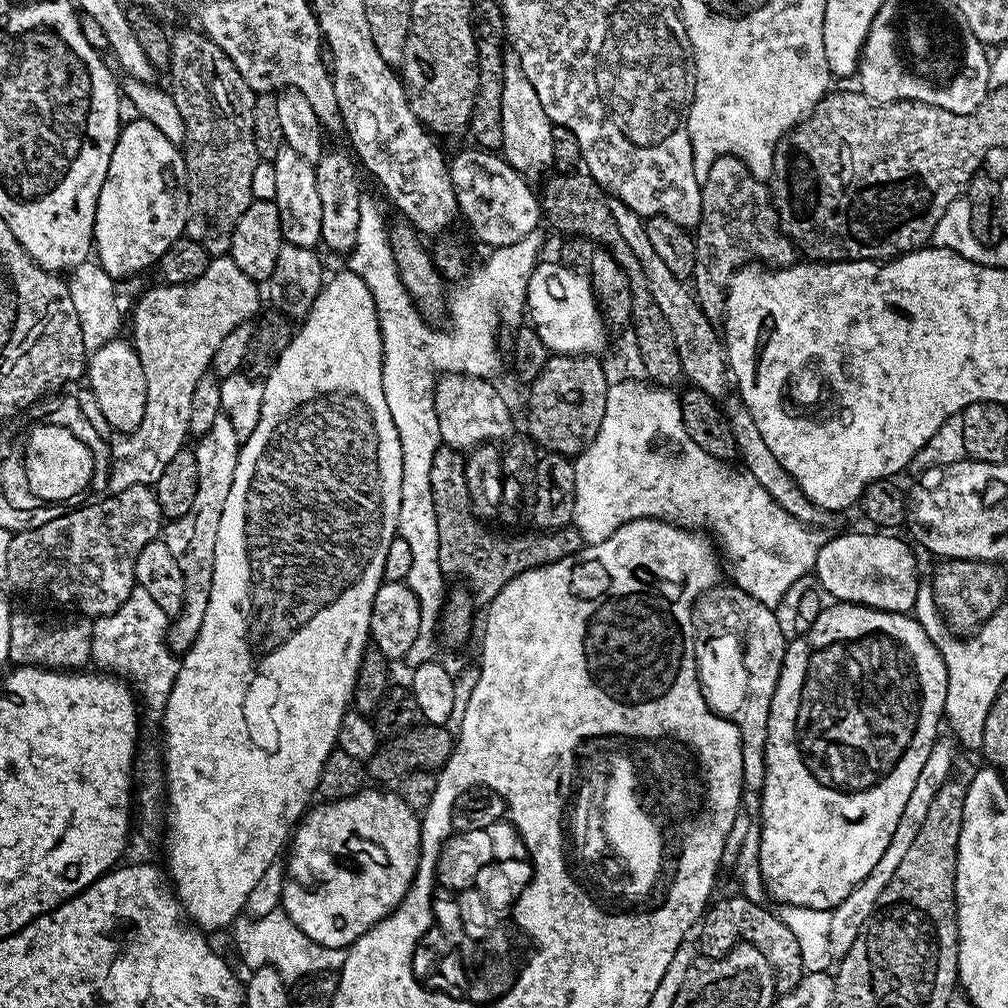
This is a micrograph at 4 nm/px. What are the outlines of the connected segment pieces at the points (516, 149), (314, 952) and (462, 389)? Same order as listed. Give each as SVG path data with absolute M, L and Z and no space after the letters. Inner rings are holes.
M508 54L502 60L504 66L504 85L502 86L502 142L500 148L504 161L525 178L533 178L539 172L547 173L553 167L554 142L552 141L553 123L546 110L542 110L542 102L538 102L538 94L534 94L534 86L522 74L520 61L515 55Z
M282 910L255 917L251 922L244 918L237 919L234 931L236 931L236 952L244 959L248 970L273 968L286 982L299 982L316 972L339 973L340 967L348 957L345 949L322 946L306 938L306 934L302 934L302 930L298 930L298 926L294 926L294 922Z
M450 372L437 379L434 397L436 417L441 441L447 447L471 450L481 444L503 441L513 435L512 412L503 394L492 382L483 376L465 376L462 372Z

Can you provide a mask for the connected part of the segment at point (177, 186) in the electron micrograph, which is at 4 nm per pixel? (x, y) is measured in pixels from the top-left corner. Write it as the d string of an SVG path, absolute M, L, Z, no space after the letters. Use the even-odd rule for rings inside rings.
M135 119L120 129L120 137L114 146L114 154L110 158L110 170L106 174L106 182L102 182L102 190L98 194L98 206L94 218L94 256L110 274L110 278L123 282L127 276L136 276L148 267L159 265L162 254L170 250L175 240L185 235L188 227L188 171L184 168L184 157L181 149L158 130L150 122Z

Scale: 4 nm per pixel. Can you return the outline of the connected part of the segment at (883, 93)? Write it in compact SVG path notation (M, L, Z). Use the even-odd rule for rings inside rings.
M887 7L880 8L874 18L874 22L868 31L868 37L864 43L864 48L860 52L860 63L858 65L858 84L859 91L872 100L877 100L879 104L897 103L900 100L917 100L930 106L938 106L942 110L950 110L954 114L970 114L978 110L978 106L989 94L989 80L991 70L989 68L990 56L985 45L980 43L978 38L972 39L972 44L968 44L968 80L956 80L952 88L928 88L928 84L920 84L916 76L908 76L908 72L898 72L898 61L900 56L892 52L892 23L888 16ZM898 80L900 85L897 86L896 92L888 88Z

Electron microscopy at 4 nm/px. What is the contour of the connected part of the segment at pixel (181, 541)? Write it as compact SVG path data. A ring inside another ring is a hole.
M226 414L214 418L214 426L199 437L194 451L198 458L198 495L182 518L169 520L163 525L162 539L178 560L182 578L185 579L185 598L181 612L168 625L168 645L173 652L183 654L191 648L202 630L202 618L206 618L206 606L210 603L210 586L214 578L214 546L218 542L218 521L226 506L226 494L234 482L234 470L238 462L241 441L234 434L234 426Z

